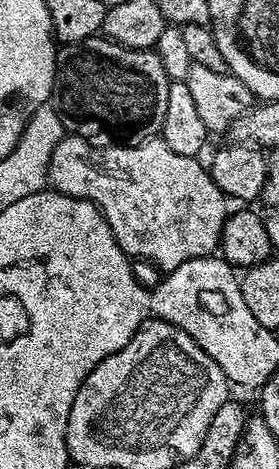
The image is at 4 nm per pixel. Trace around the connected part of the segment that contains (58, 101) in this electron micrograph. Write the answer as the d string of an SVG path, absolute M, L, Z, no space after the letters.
M96 35L85 39L81 43L73 43L72 45L64 45L55 54L55 88L53 90L53 104L57 115L61 119L64 130L68 134L94 138L94 133L99 133L102 129L120 129L123 133L132 133L132 138L146 139L163 132L163 124L165 123L165 103L169 99L169 87L171 82L165 75L165 67L161 63L161 59L155 53L154 49L134 49L133 47L125 47L119 45L116 41L109 41L102 35Z

